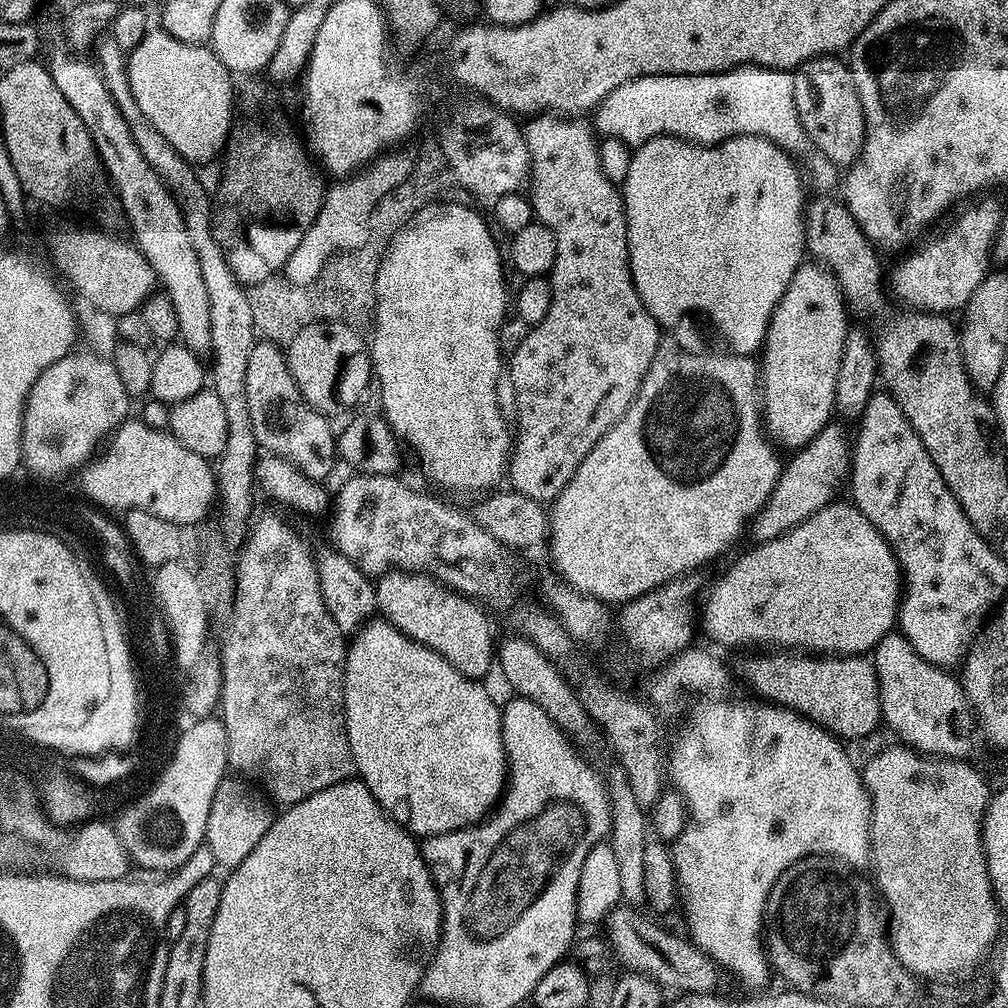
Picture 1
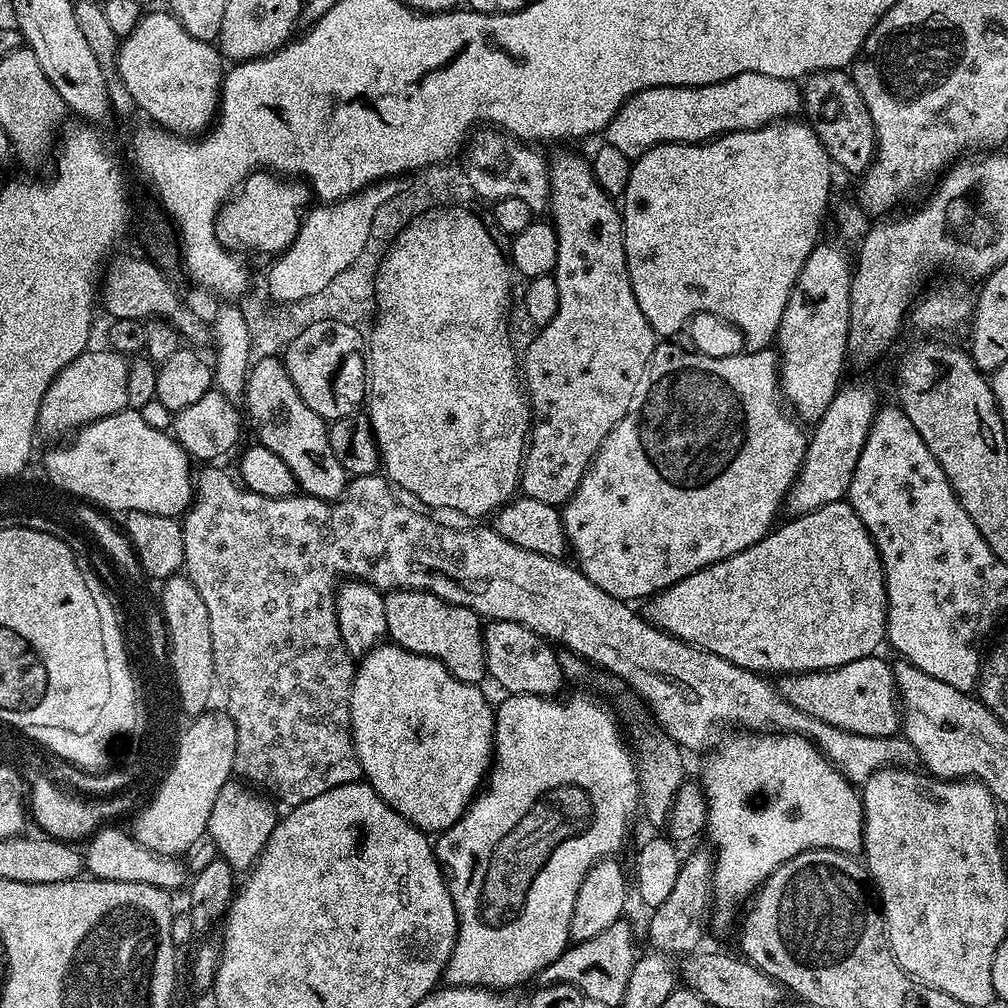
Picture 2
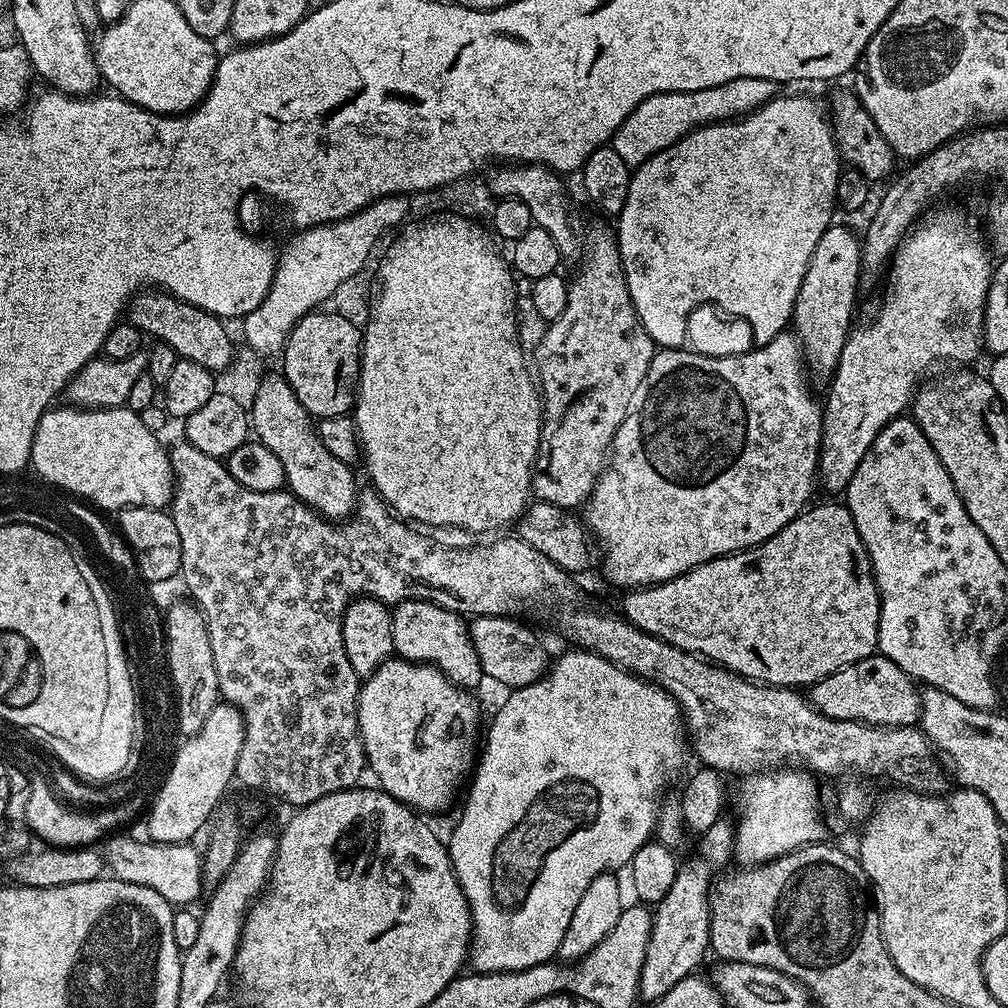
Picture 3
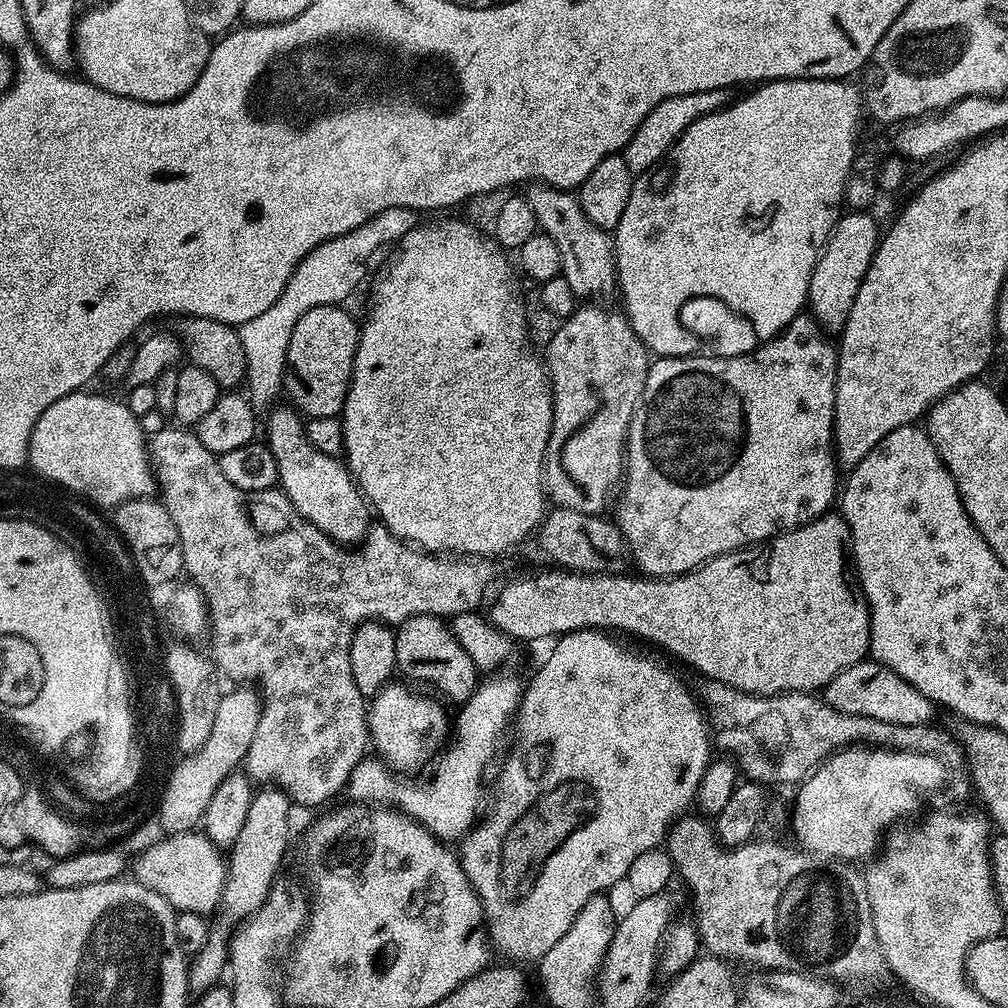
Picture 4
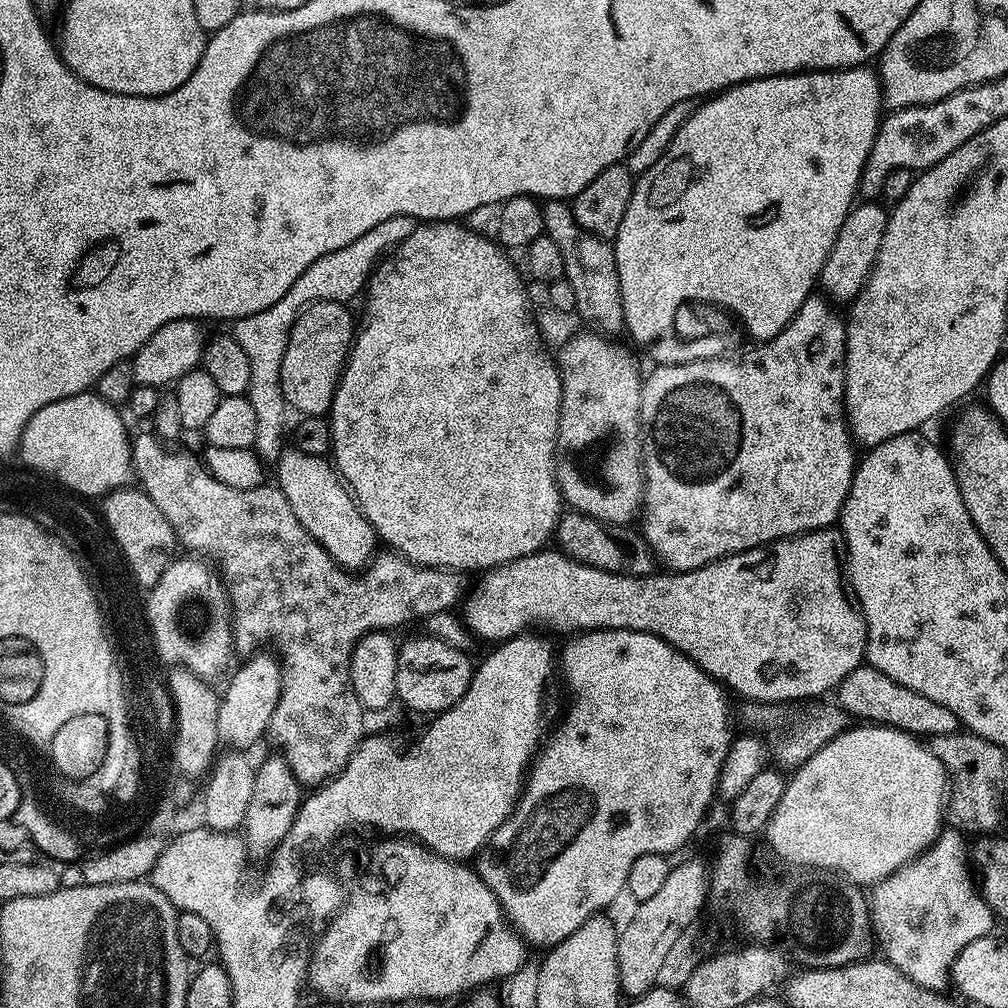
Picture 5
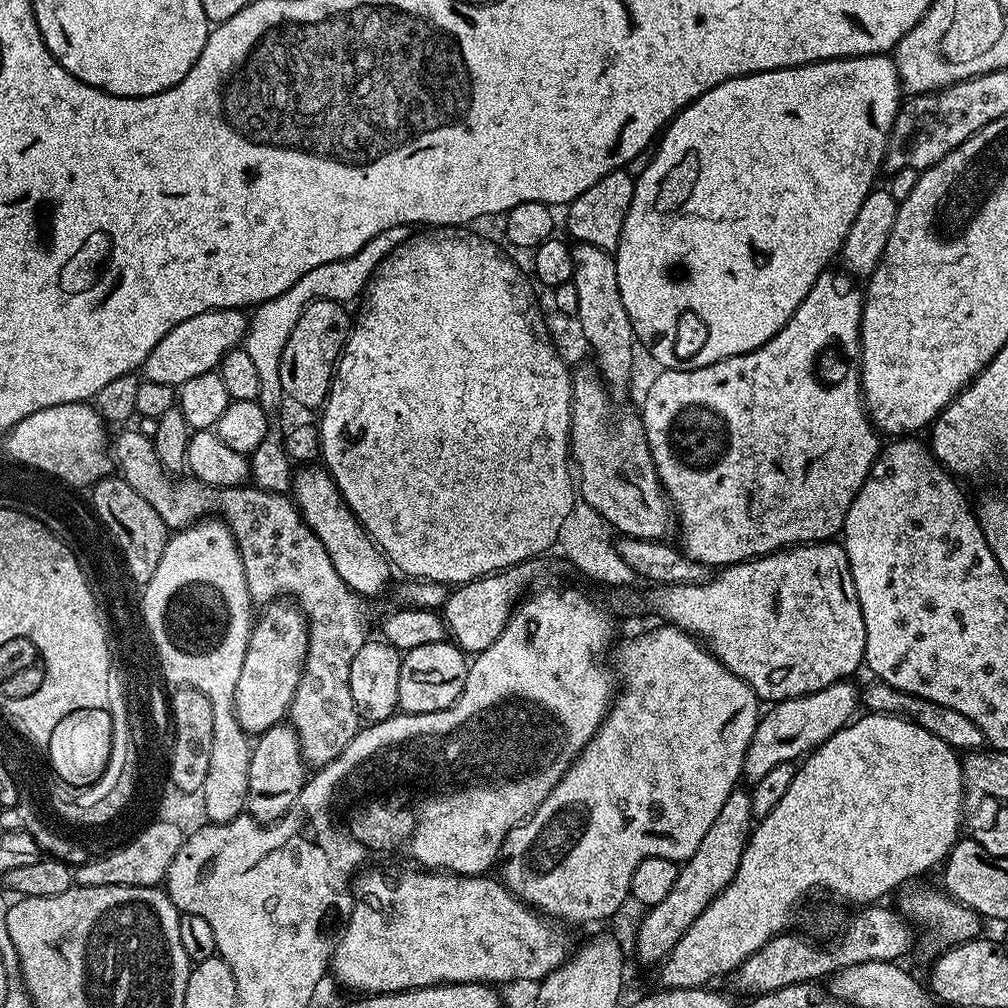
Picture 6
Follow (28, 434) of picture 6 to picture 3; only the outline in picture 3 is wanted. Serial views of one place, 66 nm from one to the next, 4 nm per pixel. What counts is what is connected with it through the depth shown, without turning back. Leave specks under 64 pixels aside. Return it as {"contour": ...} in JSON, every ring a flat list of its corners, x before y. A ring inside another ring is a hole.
{"contour":[[67,406,68,408,49,407,48,411,42,414,42,418,36,427,36,433,32,439,32,447,30,449,30,464,34,469,36,467,37,477,40,480,57,480,62,486,70,487,74,494,80,497,89,505,95,506,97,509,109,508,112,514,119,513,121,508,137,508,138,506,146,506,147,508,167,509,172,503,172,489,174,481,172,479,172,463,168,457,169,449,160,445,161,437,157,433,151,432,142,424,142,418,139,412,131,412,128,407,121,406,119,408,81,408,79,406]]}

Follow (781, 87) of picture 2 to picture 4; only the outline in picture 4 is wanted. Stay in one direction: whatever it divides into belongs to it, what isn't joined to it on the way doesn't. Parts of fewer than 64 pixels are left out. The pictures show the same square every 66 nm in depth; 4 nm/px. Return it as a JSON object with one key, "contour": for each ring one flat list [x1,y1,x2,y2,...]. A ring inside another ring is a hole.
{"contour":[[719,88,718,90,702,90,694,94,678,94,674,98,666,98,642,118,642,122,630,138,628,145,622,150,622,155,626,166,630,166,633,177,640,176,643,172,649,172,655,164,659,164,668,151,680,139,680,135,690,127,698,118,702,118,711,112,717,112,718,109,729,103,729,89]]}

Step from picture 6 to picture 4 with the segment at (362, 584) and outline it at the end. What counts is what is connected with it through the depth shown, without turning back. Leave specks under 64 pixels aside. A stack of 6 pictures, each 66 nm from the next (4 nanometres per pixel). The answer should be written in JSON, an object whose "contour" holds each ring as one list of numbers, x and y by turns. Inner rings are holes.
{"contour":[[276,406,267,413,268,449,274,454,276,478,288,501,309,520,322,534,330,537,335,544,359,545,369,530,370,505,363,492,356,486,352,473,343,459,322,454,315,446,310,446,310,438,304,433,305,421,295,407]]}

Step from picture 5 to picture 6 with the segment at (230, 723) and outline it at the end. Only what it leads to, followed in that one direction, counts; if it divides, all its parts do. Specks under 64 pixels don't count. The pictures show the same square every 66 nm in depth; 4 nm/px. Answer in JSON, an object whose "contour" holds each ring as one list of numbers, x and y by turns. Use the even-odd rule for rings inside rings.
{"contour":[[273,602,261,612,264,613,261,616,259,613,258,619,253,623,252,637,248,639,246,650,246,662,242,662,242,674,238,674,238,686,234,690,236,717,242,730,249,734,265,732,268,727,277,723,278,718,289,715,308,649,308,621,302,618,295,603]]}

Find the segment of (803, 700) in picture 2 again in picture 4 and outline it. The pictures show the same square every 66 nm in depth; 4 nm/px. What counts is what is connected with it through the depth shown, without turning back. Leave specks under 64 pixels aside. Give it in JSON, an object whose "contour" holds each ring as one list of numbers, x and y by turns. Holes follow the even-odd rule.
{"contour":[[865,658,854,666,839,672,822,690,822,699,842,714,858,714,862,718,878,718,878,722,890,722,898,726,918,726,933,723,934,705,922,690,914,690,906,678,894,674,885,664]]}

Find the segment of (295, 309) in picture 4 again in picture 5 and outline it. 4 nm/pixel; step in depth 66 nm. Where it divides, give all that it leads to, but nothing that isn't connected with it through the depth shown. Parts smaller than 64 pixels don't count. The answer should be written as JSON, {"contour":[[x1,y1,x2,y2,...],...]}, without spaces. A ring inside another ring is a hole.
{"contour":[[399,215,379,223,373,230,368,230,348,246,336,250,334,254,326,254,316,259,274,306,258,314,248,315,233,325,232,336,242,346,242,351,250,362,250,386,246,395,250,406,254,406,254,414,258,418,258,434,254,450,261,460,277,461,286,447,286,428,284,432,286,405,280,381,282,354,286,354,286,342,300,312,314,301,338,301,343,304,349,302,348,300,359,291,361,293,365,289,377,262,388,251,401,244,406,238,410,238,410,234,417,229,419,223,410,215]]}

